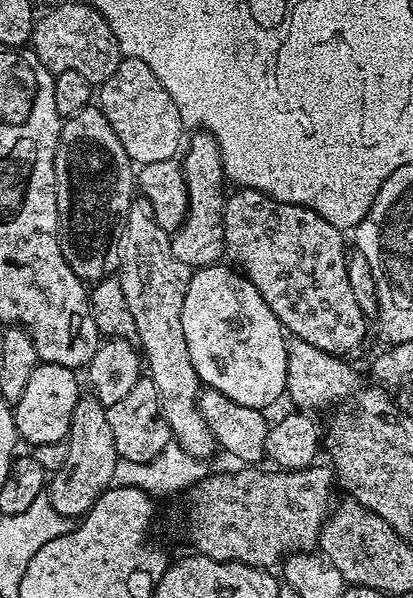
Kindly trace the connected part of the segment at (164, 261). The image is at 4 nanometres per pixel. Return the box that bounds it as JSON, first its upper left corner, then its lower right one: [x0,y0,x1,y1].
[119,199,219,459]

